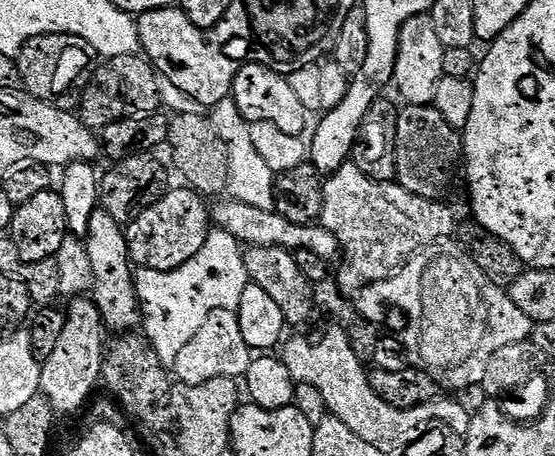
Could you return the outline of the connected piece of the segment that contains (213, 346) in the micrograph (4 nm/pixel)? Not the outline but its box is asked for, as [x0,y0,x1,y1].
[171,310,255,387]

